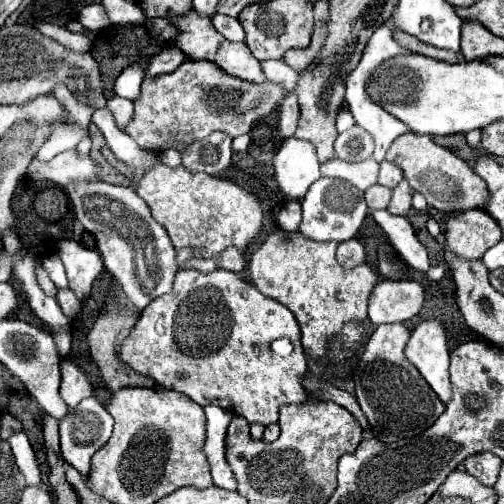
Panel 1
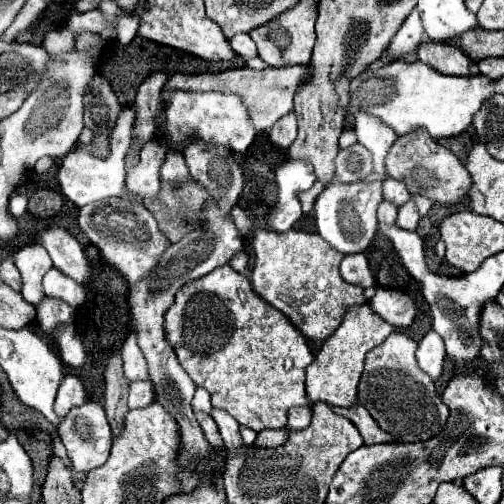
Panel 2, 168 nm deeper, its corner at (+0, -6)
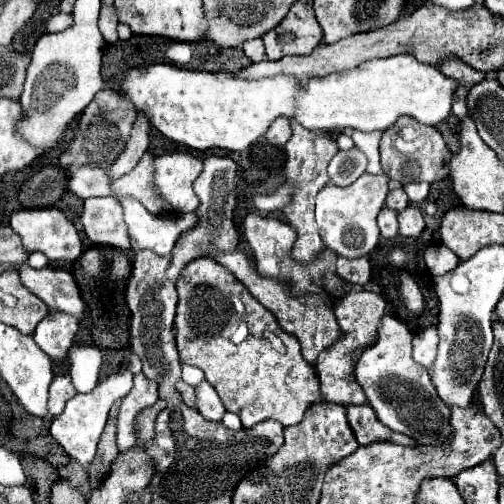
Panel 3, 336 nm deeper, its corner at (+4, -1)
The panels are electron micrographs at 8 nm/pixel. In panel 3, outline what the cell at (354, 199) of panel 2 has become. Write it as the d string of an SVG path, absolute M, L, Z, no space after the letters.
M365 173L349 187L335 187L327 185L317 195L317 207L315 217L319 225L319 235L325 241L325 245L341 255L341 257L363 257L371 253L377 247L379 241L379 227L377 227L377 215L385 205L385 197L389 193L389 177L385 173L381 175L369 175Z

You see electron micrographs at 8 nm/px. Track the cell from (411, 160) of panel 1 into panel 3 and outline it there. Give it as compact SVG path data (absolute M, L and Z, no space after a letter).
M399 117L389 129L385 129L381 139L381 165L385 175L399 181L401 185L415 183L415 181L439 181L445 179L449 173L451 151L447 149L441 133L431 127L423 125L413 117Z

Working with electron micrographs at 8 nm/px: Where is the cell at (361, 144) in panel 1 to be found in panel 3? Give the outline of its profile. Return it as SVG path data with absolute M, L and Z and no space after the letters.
M357 147L349 151L339 151L329 163L331 183L339 187L351 185L365 173L365 165L367 165L367 159Z

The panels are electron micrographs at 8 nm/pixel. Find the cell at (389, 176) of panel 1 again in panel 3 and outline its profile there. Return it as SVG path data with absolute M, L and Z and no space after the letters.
M391 189L385 205L387 205L389 209L393 209L393 211L399 213L399 211L403 211L403 209L409 205L409 197L407 197L407 193L405 193L403 189Z

